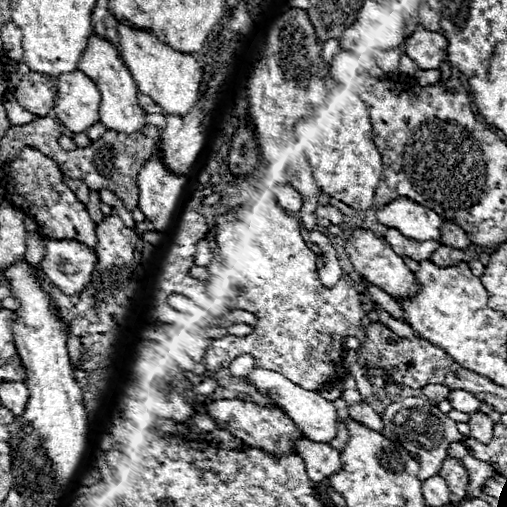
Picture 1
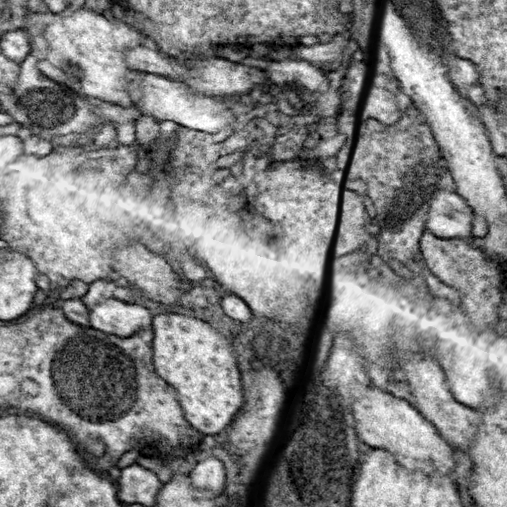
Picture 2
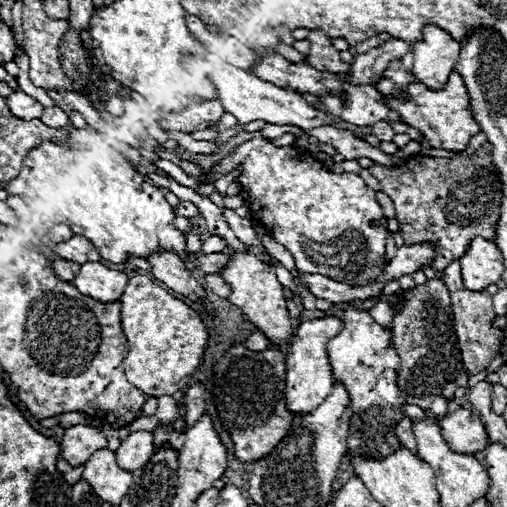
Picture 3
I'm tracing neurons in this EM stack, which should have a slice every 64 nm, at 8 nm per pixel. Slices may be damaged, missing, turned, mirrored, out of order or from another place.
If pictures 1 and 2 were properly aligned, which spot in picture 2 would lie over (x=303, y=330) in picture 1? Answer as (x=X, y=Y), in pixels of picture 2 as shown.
(x=179, y=177)

